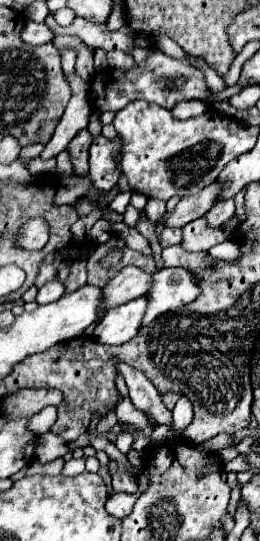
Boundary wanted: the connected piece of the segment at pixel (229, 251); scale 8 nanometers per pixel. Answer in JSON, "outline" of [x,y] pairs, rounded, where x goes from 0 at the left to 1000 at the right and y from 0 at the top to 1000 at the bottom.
{"outline":[[[873,444],[865,451],[835,451],[835,455],[812,458],[812,473],[835,477],[835,481],[873,481],[873,484],[888,481],[888,484],[896,484],[896,481],[919,477],[919,470],[927,470],[927,466],[919,466],[912,451],[896,451],[888,444]]]}

